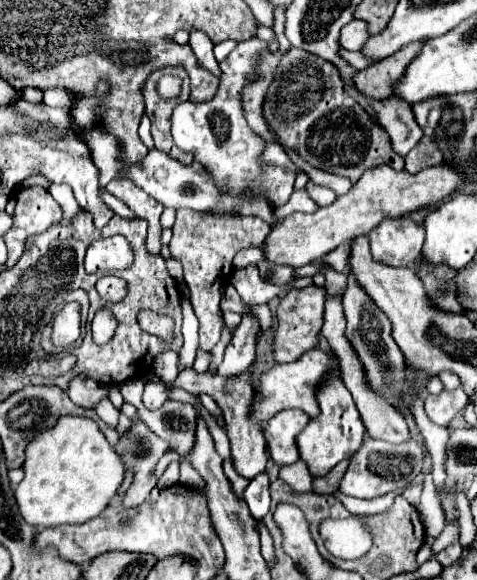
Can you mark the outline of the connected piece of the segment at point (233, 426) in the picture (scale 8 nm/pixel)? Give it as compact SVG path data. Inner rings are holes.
M253 364L237 374L237 376L207 376L207 374L195 374L193 370L183 370L179 378L171 384L177 388L183 388L191 394L209 394L217 400L217 404L223 408L223 416L227 418L227 436L231 440L231 454L235 470L245 476L253 478L259 472L265 472L267 454L265 454L265 438L263 438L263 422L253 418L253 404L255 404L255 388L253 388Z

